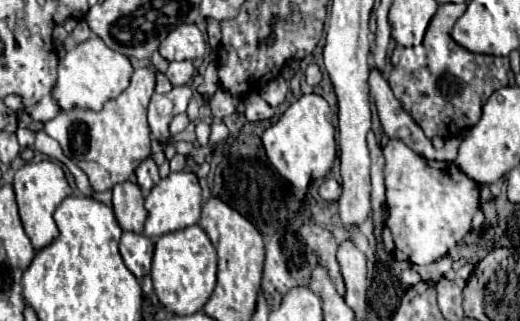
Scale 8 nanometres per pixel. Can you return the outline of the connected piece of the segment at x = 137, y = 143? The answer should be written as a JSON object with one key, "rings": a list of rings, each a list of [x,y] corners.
{"rings":[[[138,68],[132,74],[128,88],[108,100],[102,110],[88,110],[88,108],[72,108],[60,112],[54,120],[44,124],[44,132],[58,140],[62,152],[82,168],[88,178],[90,186],[96,192],[110,190],[114,184],[126,182],[136,166],[150,156],[150,126],[148,126],[148,104],[156,88],[156,74],[150,68]]]}

